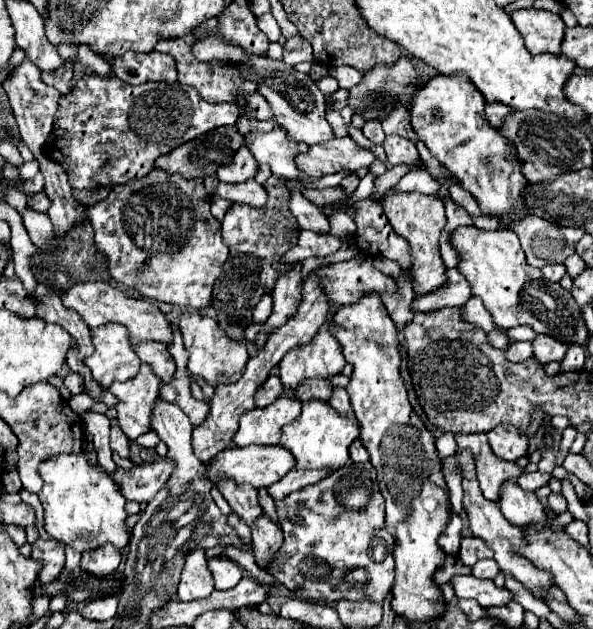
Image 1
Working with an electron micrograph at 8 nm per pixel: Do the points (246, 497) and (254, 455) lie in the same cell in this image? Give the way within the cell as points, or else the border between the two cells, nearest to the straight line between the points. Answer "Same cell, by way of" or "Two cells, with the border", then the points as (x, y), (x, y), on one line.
Two cells, with the border (216, 484), (219, 483), (221, 479), (229, 478), (234, 479), (235, 483), (241, 484), (243, 486), (251, 486), (258, 489)

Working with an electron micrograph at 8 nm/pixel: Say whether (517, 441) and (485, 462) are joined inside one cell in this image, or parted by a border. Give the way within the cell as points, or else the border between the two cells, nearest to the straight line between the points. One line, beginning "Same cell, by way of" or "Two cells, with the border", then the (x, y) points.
Two cells, with the border (487, 433), (490, 446), (492, 447), (492, 452), (494, 452), (494, 454), (498, 456), (499, 459), (516, 462)

